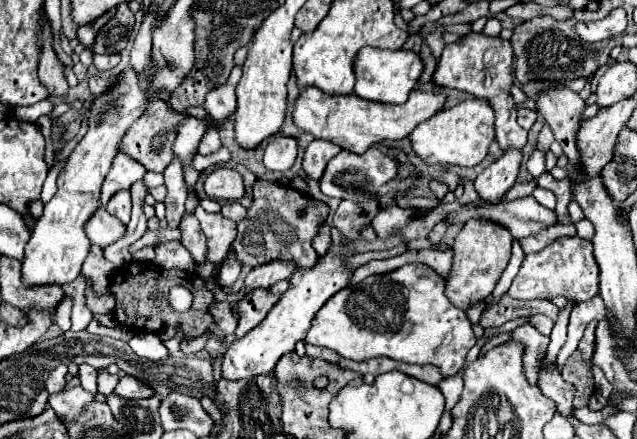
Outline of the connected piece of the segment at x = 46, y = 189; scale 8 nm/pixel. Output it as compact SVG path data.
M67 158L63 159L58 165L54 166L48 172L40 195L40 200L42 201L44 206L54 196L54 194L57 191L56 181L66 161Z

